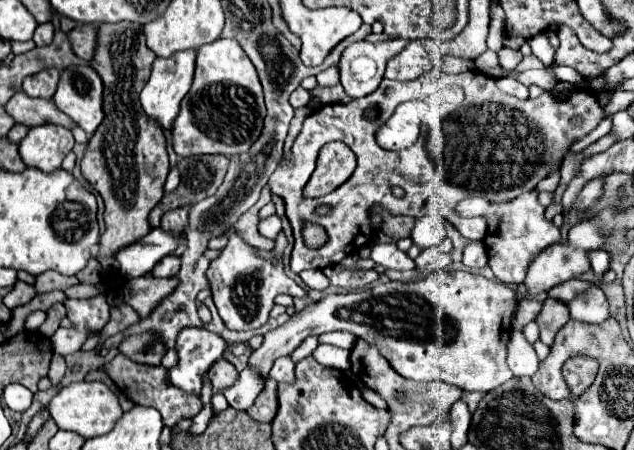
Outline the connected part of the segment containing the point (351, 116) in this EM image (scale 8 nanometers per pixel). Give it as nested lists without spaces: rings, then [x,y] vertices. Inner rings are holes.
[[[433,67],[431,71],[423,73],[421,77],[413,79],[413,81],[383,79],[381,85],[371,95],[361,97],[361,99],[353,99],[349,103],[321,105],[321,109],[315,109],[305,119],[303,129],[297,135],[297,139],[293,143],[293,149],[291,149],[291,163],[283,165],[283,167],[279,165],[275,169],[275,173],[271,175],[271,179],[269,179],[271,193],[281,195],[285,199],[285,211],[287,211],[287,217],[289,217],[289,221],[293,225],[295,249],[291,253],[291,271],[295,273],[295,271],[303,271],[303,269],[325,269],[327,265],[339,263],[345,255],[351,255],[359,247],[371,243],[373,235],[371,235],[371,223],[369,223],[369,207],[373,203],[381,203],[393,215],[423,217],[430,210],[430,201],[433,201],[433,198],[435,198],[435,201],[438,199],[439,213],[463,237],[467,237],[469,241],[483,241],[485,235],[487,235],[487,219],[485,217],[461,219],[457,215],[457,211],[455,211],[455,203],[459,199],[463,199],[463,197],[469,197],[469,195],[479,195],[479,197],[487,199],[489,203],[507,203],[507,201],[519,197],[521,193],[533,191],[541,179],[545,179],[547,175],[551,175],[553,171],[559,169],[559,163],[563,161],[565,153],[573,147],[573,143],[577,143],[585,135],[589,135],[601,123],[603,117],[605,117],[603,107],[599,105],[597,97],[593,93],[589,93],[587,89],[575,89],[567,99],[559,99],[551,91],[543,91],[537,99],[521,101],[521,99],[515,99],[511,95],[501,93],[497,89],[497,85],[495,85],[495,79],[481,73],[481,71],[477,71],[477,69],[457,73],[457,75],[447,75],[447,73],[439,71],[437,67]],[[409,101],[417,101],[417,103],[425,105],[425,111],[421,115],[421,125],[411,125],[413,145],[409,145],[409,147],[405,147],[400,151],[381,149],[375,143],[375,131],[379,127],[379,121],[385,121],[387,117],[391,117],[391,113],[395,111],[395,107],[399,103],[409,103]],[[367,109],[375,109],[377,115],[373,119],[365,117]],[[573,115],[583,117],[581,127],[571,125]],[[424,125],[427,129],[431,127],[427,139],[425,133],[423,136],[420,135],[420,128]],[[329,141],[343,141],[347,147],[351,147],[351,151],[357,155],[357,169],[335,191],[331,191],[331,193],[323,195],[323,197],[317,197],[317,199],[303,199],[303,187],[305,187],[305,183],[309,181],[309,177],[313,173],[317,153]],[[391,187],[401,187],[405,191],[403,197],[395,197],[391,193]],[[317,205],[331,205],[333,213],[327,215],[327,217],[317,217],[313,213],[313,209]],[[305,221],[325,227],[325,233],[327,233],[329,241],[323,247],[313,249],[313,247],[305,245],[305,241],[303,241],[303,223]]]

